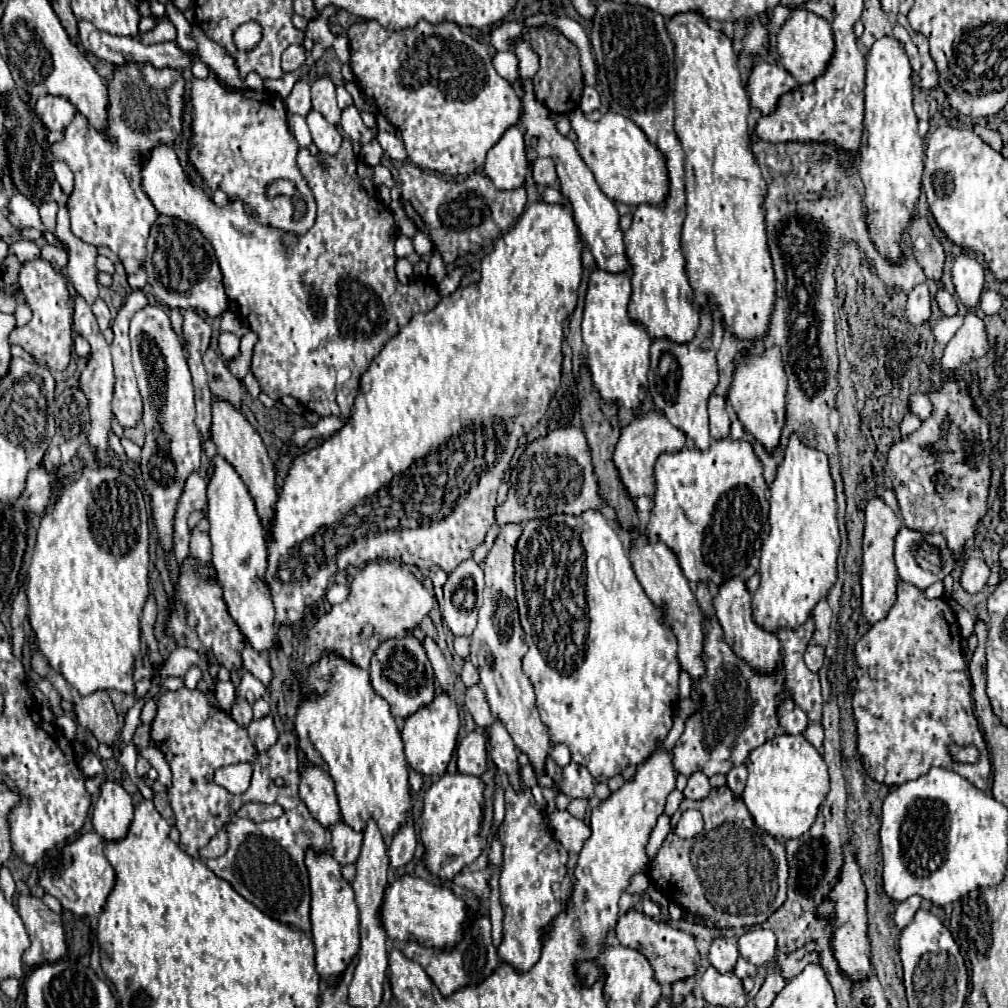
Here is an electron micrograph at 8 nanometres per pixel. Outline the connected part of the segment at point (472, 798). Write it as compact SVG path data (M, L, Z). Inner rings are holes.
M442 775L424 795L424 809L420 817L420 837L428 851L426 867L430 873L442 879L454 879L464 865L478 859L486 847L486 839L480 835L484 817L484 781L476 775Z

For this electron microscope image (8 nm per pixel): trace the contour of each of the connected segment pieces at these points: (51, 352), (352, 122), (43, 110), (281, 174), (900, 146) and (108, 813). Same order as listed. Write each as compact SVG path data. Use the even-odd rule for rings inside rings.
M34 259L22 265L18 273L18 287L32 311L32 319L28 325L12 331L10 343L20 345L38 363L46 363L50 369L66 369L72 353L72 301L66 277L48 265L48 261Z
M354 105L342 111L342 123L340 123L340 125L342 125L344 135L348 135L352 141L356 141L356 143L360 143L360 145L370 143L370 141L376 139L376 135L378 135L376 127L370 129L370 127L366 127L366 125L362 123L360 113L358 113L358 109L356 109Z
M46 95L44 99L38 99L36 111L50 131L64 131L70 125L72 117L78 113L78 109L66 97L56 95Z
M210 69L206 79L194 77L190 83L190 91L192 91L192 145L188 151L188 163L204 179L208 189L212 191L222 189L228 195L228 201L244 203L244 209L248 209L248 213L252 213L260 221L260 225L268 225L292 235L304 235L316 221L316 201L296 165L298 141L294 139L288 127L288 119L286 119L288 111L286 111L284 99L270 91L250 91L250 89L240 91L240 89L226 87L218 79L214 69ZM274 179L290 179L292 183L296 183L298 191L304 195L308 209L302 221L296 223L292 219L292 203L286 197L268 199L264 195L264 187Z
M884 35L874 41L866 55L866 89L864 89L864 127L860 141L860 163L858 173L864 183L864 207L868 209L868 229L878 251L890 261L902 261L900 239L902 227L908 225L916 211L920 197L920 179L922 179L922 161L924 161L924 141L918 135L918 119L912 109L912 69L904 43L896 37Z
M102 783L100 799L94 807L94 831L106 841L120 841L132 823L132 797L118 783Z

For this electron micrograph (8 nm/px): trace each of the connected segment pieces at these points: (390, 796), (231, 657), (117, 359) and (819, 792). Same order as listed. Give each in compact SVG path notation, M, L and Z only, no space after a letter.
M336 655L320 659L310 669L310 687L318 691L318 697L306 697L298 707L298 747L304 751L308 763L328 765L342 821L362 833L368 821L374 819L384 841L390 841L400 831L400 825L406 825L410 819L412 795L404 741L388 703L374 693L368 671Z
M184 561L182 573L176 581L176 597L170 603L176 607L176 611L168 619L168 633L176 639L178 646L192 647L200 653L210 651L220 665L224 665L228 671L236 671L240 669L242 633L226 611L226 603L222 599L222 589L218 581L214 583L208 577L212 573L214 571L202 569L196 561Z
M136 289L132 291L132 295L128 297L128 303L118 311L114 323L112 323L112 331L114 331L114 341L110 345L112 349L112 359L114 359L114 377L116 377L116 389L114 389L114 403L112 403L112 409L114 409L114 417L116 421L128 429L128 427L136 427L140 421L142 421L142 397L140 397L140 391L138 391L138 385L134 381L134 371L132 371L132 361L130 361L130 339L128 339L128 323L130 323L130 317L142 309L146 305L146 295L144 291Z
M776 735L756 747L744 765L748 767L748 779L742 801L756 825L774 839L788 841L804 835L812 827L818 807L828 795L828 769L820 753L804 735Z

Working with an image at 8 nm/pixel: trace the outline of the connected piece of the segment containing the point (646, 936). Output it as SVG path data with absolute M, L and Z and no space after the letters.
M630 909L624 913L618 923L616 923L616 937L620 945L630 947L640 951L652 965L654 969L654 979L658 983L676 983L676 981L686 981L688 977L696 977L700 967L702 967L702 955L696 947L696 941L690 933L684 933L680 929L672 929L666 923L654 921L640 911Z

